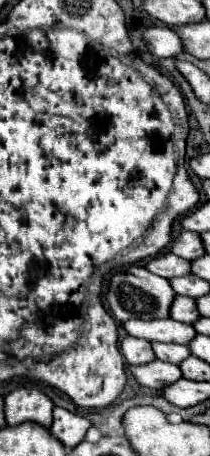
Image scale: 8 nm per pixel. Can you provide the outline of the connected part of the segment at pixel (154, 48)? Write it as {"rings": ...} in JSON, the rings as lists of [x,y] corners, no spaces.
{"rings":[[[169,26],[147,28],[143,38],[145,38],[147,50],[155,58],[175,58],[177,54],[183,52],[183,46],[181,46],[181,40],[177,38],[177,32]]]}

